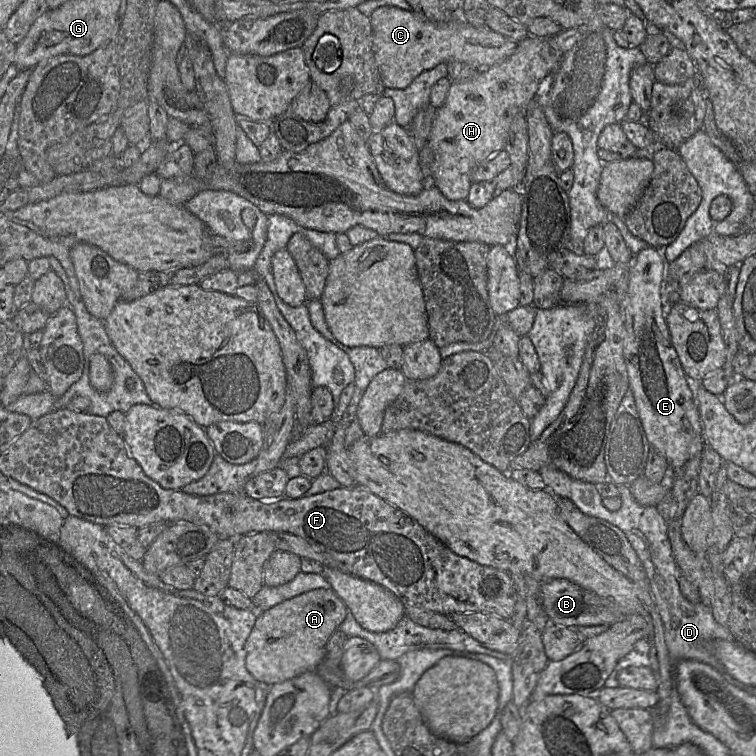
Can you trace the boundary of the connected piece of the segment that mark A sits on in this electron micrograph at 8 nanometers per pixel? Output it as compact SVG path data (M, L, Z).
M315 589L259 612L245 643L245 666L258 681L268 685L315 670L325 655L325 646L344 621L348 609L333 589Z

